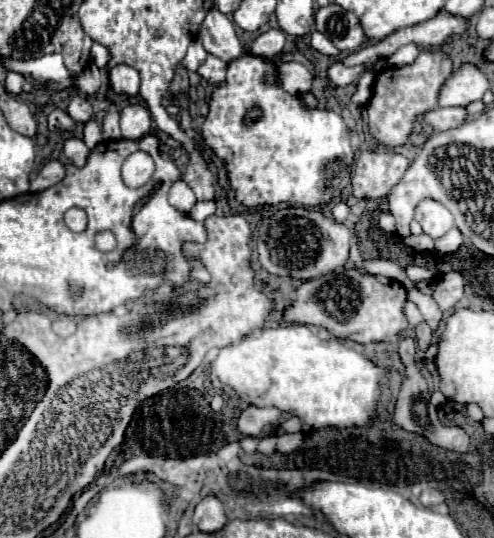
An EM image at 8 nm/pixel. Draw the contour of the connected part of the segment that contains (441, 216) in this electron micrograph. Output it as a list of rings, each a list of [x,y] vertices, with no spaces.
[[[426,199],[416,207],[414,219],[422,225],[422,231],[430,235],[432,239],[442,237],[446,231],[454,227],[454,217],[452,213],[438,201]]]

